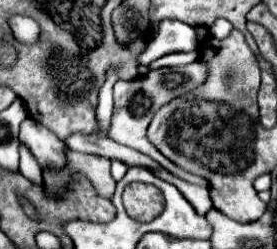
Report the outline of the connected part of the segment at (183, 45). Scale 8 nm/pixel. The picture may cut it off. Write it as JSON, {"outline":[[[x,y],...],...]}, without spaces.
{"outline":[[[161,21],[157,37],[147,45],[147,49],[141,53],[139,63],[149,65],[151,61],[169,55],[169,53],[181,53],[181,51],[193,51],[197,49],[197,37],[193,27],[181,23],[181,21]]]}

